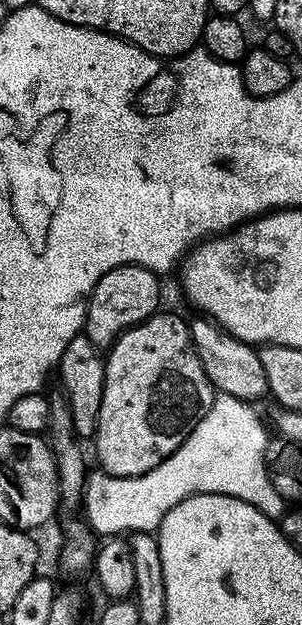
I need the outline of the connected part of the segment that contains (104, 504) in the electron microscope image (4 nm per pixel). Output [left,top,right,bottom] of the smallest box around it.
[82,395,286,539]

